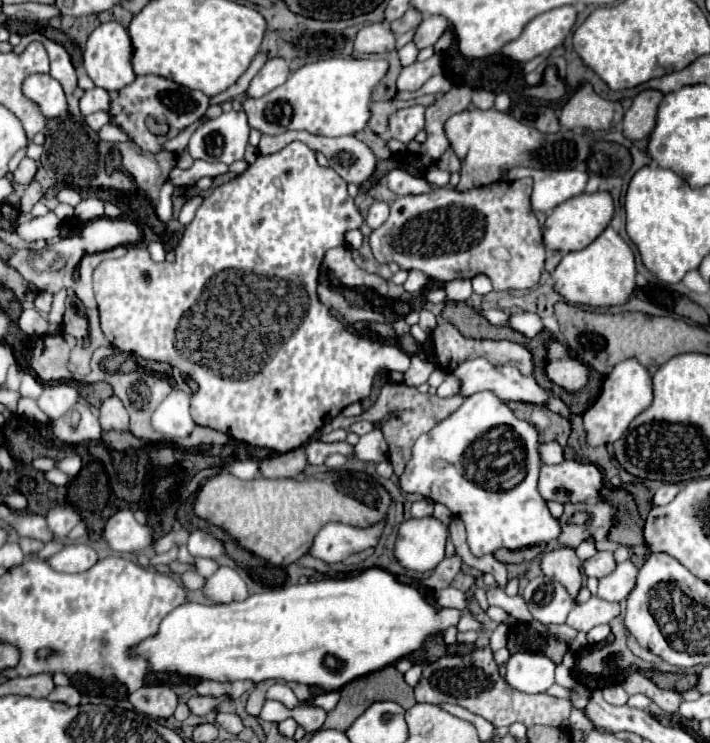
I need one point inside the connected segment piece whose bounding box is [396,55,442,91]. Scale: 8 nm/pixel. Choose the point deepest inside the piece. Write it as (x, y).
(415, 75)

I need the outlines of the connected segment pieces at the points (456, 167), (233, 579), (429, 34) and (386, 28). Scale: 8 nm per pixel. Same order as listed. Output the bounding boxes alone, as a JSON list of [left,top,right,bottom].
[[436,149,460,173],[204,567,248,603],[414,15,448,49],[354,21,394,55]]

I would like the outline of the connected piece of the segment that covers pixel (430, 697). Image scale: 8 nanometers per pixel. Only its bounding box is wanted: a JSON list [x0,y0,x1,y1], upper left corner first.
[414,647,586,727]

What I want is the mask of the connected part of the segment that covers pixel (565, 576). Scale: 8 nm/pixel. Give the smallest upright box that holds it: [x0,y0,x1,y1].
[540,547,582,597]

